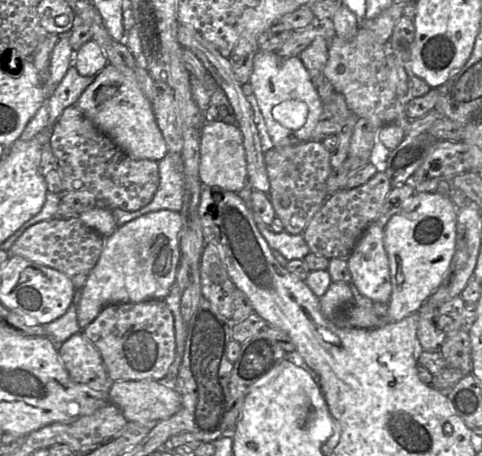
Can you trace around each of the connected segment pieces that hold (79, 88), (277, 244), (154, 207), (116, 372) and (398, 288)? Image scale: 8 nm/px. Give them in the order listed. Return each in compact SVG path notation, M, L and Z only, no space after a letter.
M74 64L70 65L62 81L59 83L59 85L56 86L53 94L47 100L47 105L49 109L49 120L48 120L46 130L51 132L51 137L52 137L52 131L53 131L54 125L60 118L63 111L67 107L71 105L75 105L77 103L81 94L94 81L95 77L96 76L82 76L78 73Z
M253 213L253 218L271 250L280 252L288 261L303 259L310 253L302 234L292 235L285 232L285 230L282 233L275 233L257 214Z
M167 152L158 161L159 186L151 202L140 210L129 212L119 208L112 209L118 226L142 215L160 210L180 212L183 207L184 174L182 152Z
M164 300L108 304L83 333L100 352L113 382L164 381L175 358L174 317Z
M415 193L384 227L384 247L389 260L392 291L386 318L398 322L418 312L439 288L456 245L458 209L450 199L438 193Z

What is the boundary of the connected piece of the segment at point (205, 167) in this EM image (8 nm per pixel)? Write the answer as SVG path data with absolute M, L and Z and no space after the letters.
M215 120L205 122L200 140L199 175L203 185L238 193L248 182L243 136L236 123Z

